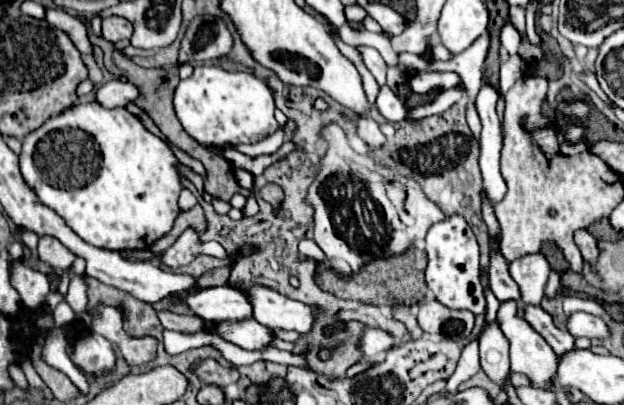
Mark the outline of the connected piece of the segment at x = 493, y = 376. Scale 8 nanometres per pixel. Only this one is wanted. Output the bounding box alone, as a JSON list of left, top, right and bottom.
[478,321,509,385]

